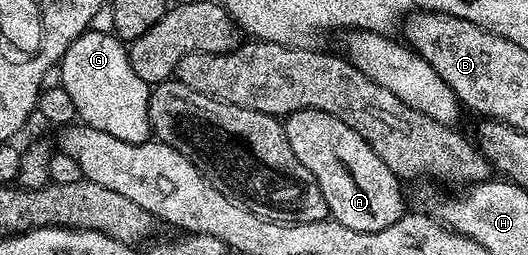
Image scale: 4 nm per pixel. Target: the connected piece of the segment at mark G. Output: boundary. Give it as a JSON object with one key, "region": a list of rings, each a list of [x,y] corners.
{"region":[[[91,29],[83,31],[66,49],[66,53],[60,58],[59,67],[62,71],[61,87],[66,89],[66,93],[70,93],[81,124],[102,129],[110,133],[110,137],[118,137],[118,141],[146,143],[153,138],[154,132],[148,116],[150,84],[142,81],[138,73],[134,73],[134,65],[130,65],[128,60],[128,47],[115,34]]]}

